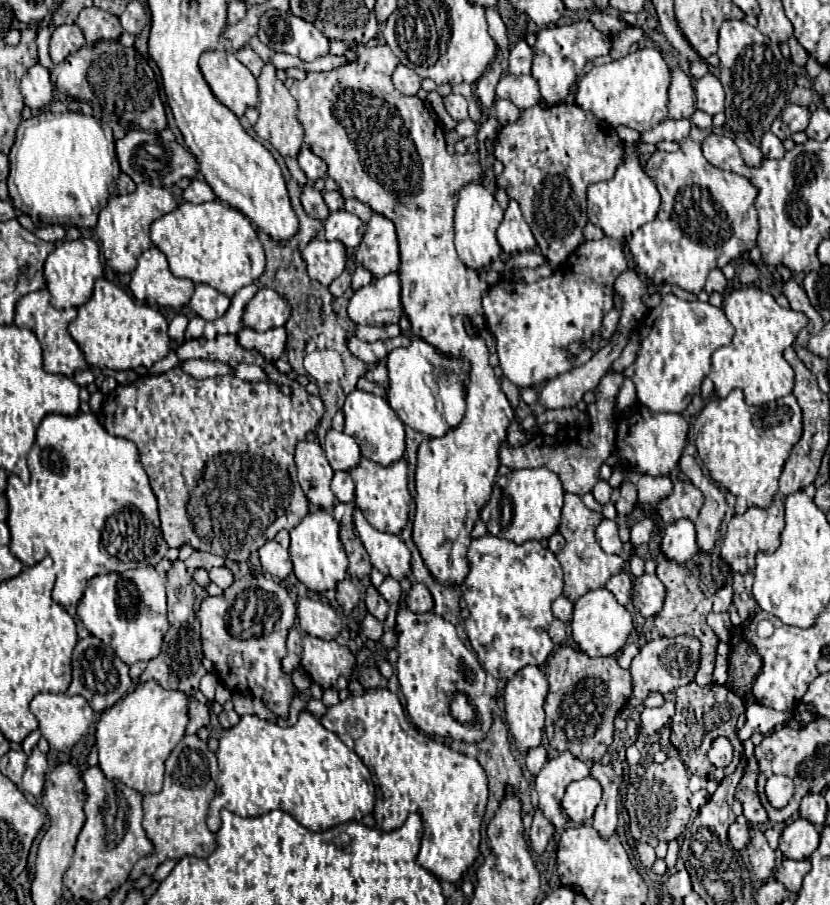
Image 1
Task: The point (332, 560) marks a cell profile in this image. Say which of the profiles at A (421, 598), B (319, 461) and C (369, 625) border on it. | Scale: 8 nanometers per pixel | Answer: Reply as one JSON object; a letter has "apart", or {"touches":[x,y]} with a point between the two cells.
{"A":"apart","B":{"touches":[322,509]},"C":"apart"}

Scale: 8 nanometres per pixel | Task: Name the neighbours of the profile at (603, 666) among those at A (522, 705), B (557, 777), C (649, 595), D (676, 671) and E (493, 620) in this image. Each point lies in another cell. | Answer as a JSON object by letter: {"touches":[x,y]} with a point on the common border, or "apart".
{"A":{"touches":[544,702]},"B":{"touches":[573,755]},"C":"apart","D":{"touches":[632,684]},"E":{"touches":[548,657]}}

